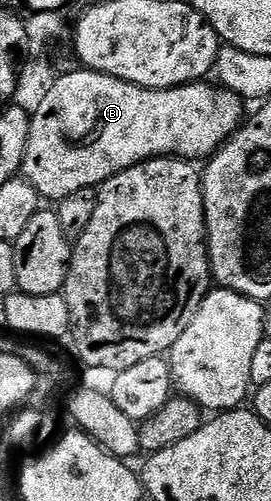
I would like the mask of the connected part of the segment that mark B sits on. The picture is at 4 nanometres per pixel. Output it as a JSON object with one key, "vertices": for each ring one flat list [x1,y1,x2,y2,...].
{"vertices":[[78,68,71,70,68,74,60,73,55,79,52,88,46,93,45,100,37,108,35,113,31,114,31,127,29,128,29,144,25,148,25,160,23,161,22,177,30,182,31,187,39,194,40,199,47,200,52,198,52,203,58,204,63,198,71,196,73,192,91,187,98,188,103,183,108,182,113,176,117,176,125,168,136,166,142,162,148,162,151,158,161,158,164,156,178,156,184,160,196,160,195,158,210,159,211,155,239,129,244,121,243,106,244,99,232,90,220,88,218,85,206,86,206,81,200,80,190,82,188,86,175,86,171,90,142,90,139,86,134,86,131,82,126,82,120,78,114,78,108,74,102,74,96,70]]}

